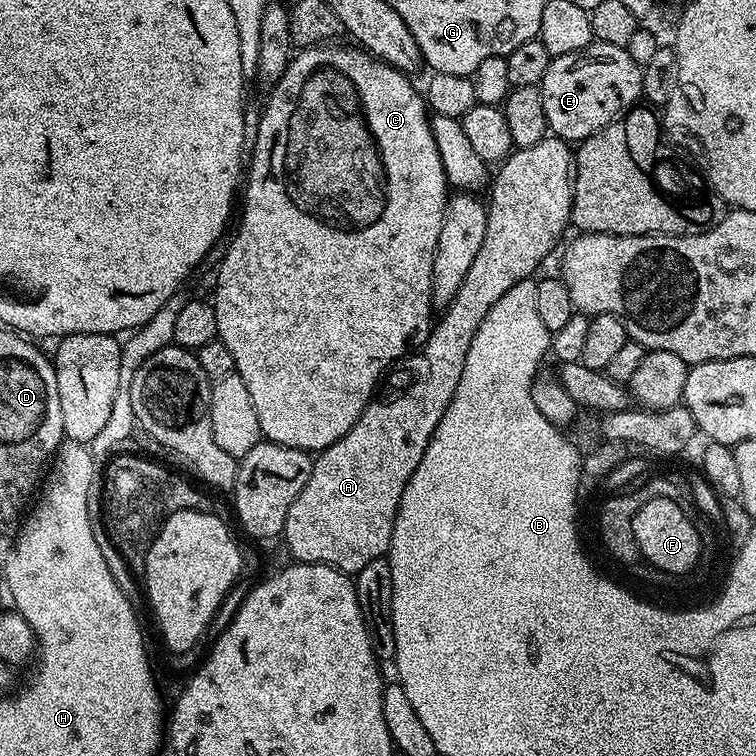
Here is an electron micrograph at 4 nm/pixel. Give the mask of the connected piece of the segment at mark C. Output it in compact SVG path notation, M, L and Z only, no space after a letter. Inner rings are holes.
M329 42L297 51L289 60L288 69L271 89L272 97L260 116L256 145L250 148L252 165L246 168L248 189L244 192L240 229L220 260L214 295L218 338L226 350L230 350L230 358L234 358L235 375L240 376L242 382L246 382L246 390L250 390L250 402L254 402L254 414L258 414L261 437L274 444L301 448L309 454L319 454L341 440L374 399L385 373L413 350L422 347L432 333L432 267L450 199L450 185L434 142L430 109L421 89L419 92L405 73L391 68L359 46L351 47L343 48L340 42Z

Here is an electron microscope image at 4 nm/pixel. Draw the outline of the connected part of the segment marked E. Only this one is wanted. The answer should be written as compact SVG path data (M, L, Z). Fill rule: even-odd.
M593 42L574 54L552 57L538 87L549 133L562 140L579 142L602 130L622 110L630 108L632 102L641 99L644 74L641 65L630 58L627 47Z

